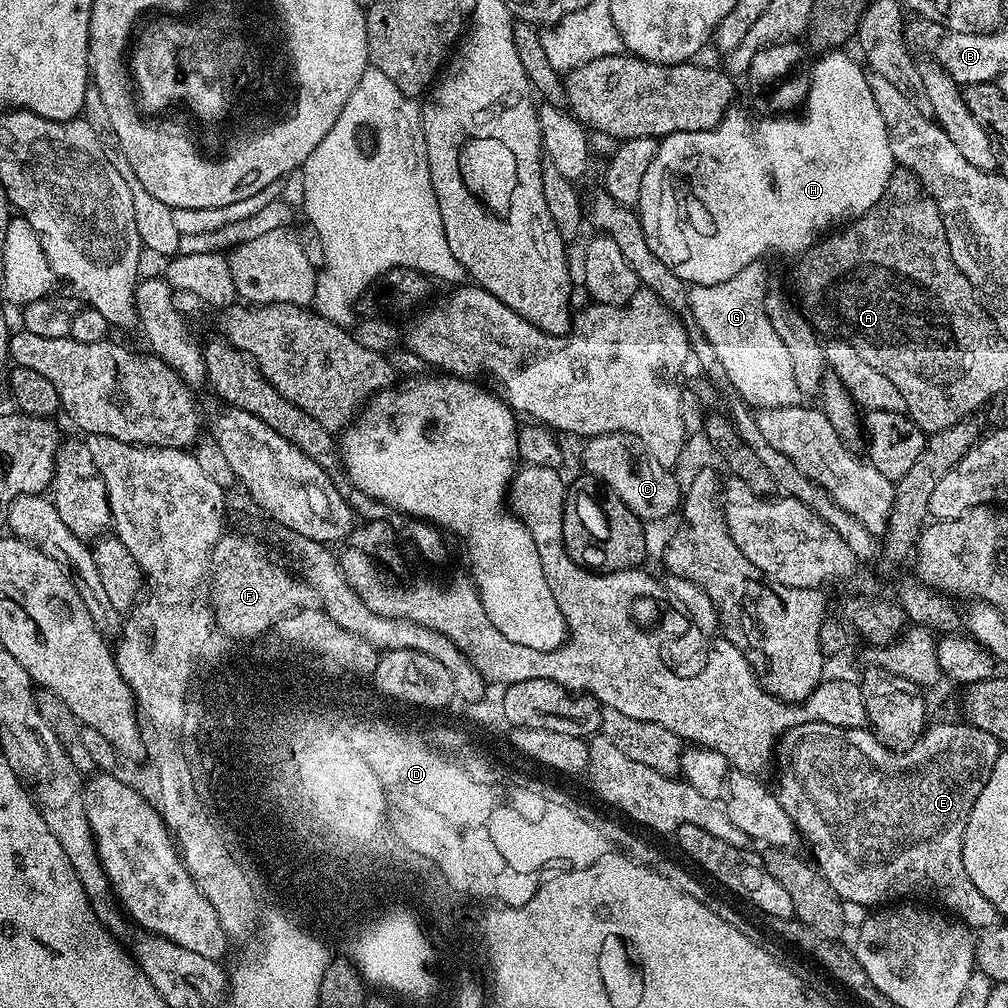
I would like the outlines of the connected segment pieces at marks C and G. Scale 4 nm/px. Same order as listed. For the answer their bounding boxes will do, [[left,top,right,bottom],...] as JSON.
[[580,432,682,522],[688,262,802,410]]

